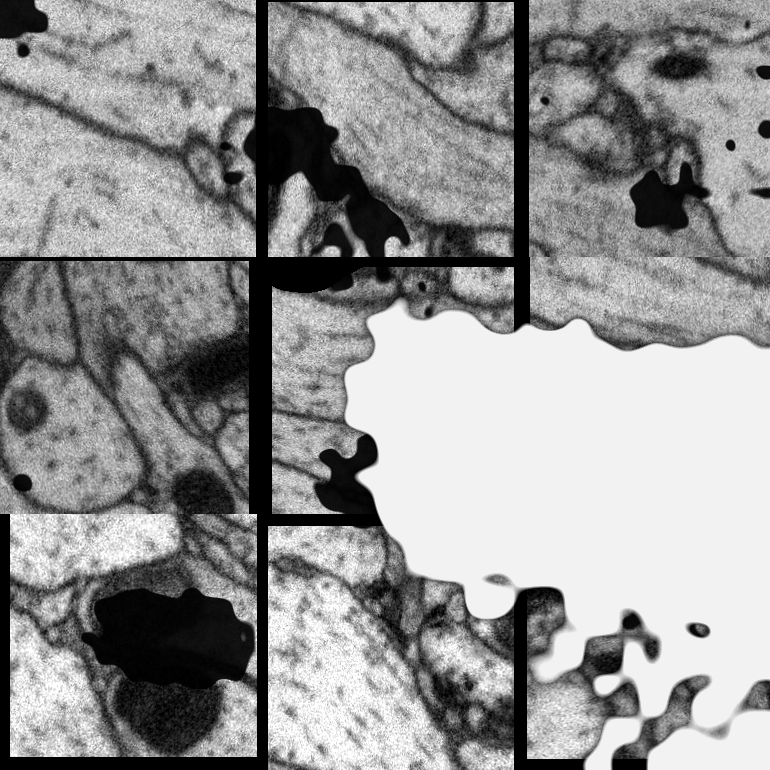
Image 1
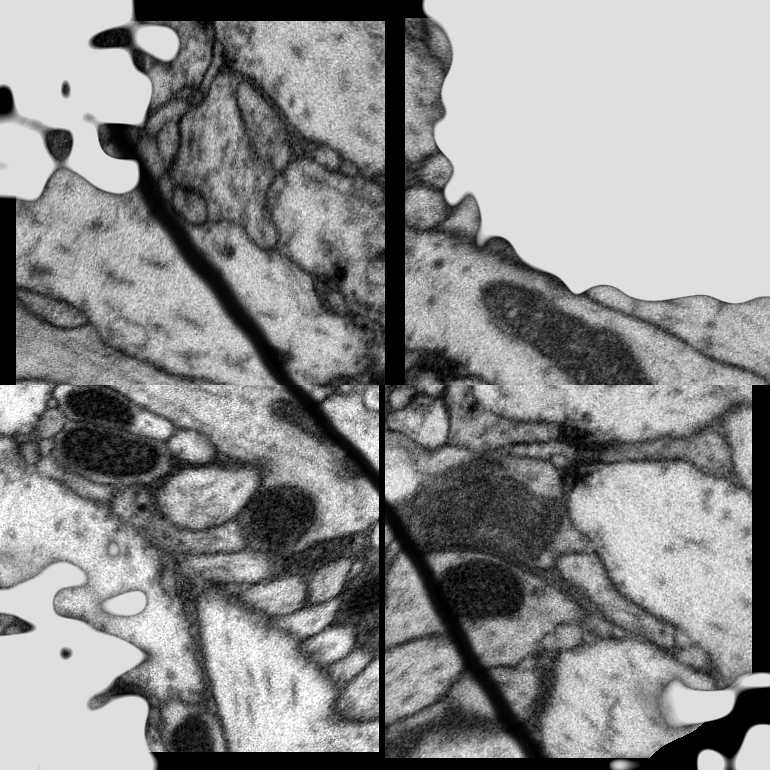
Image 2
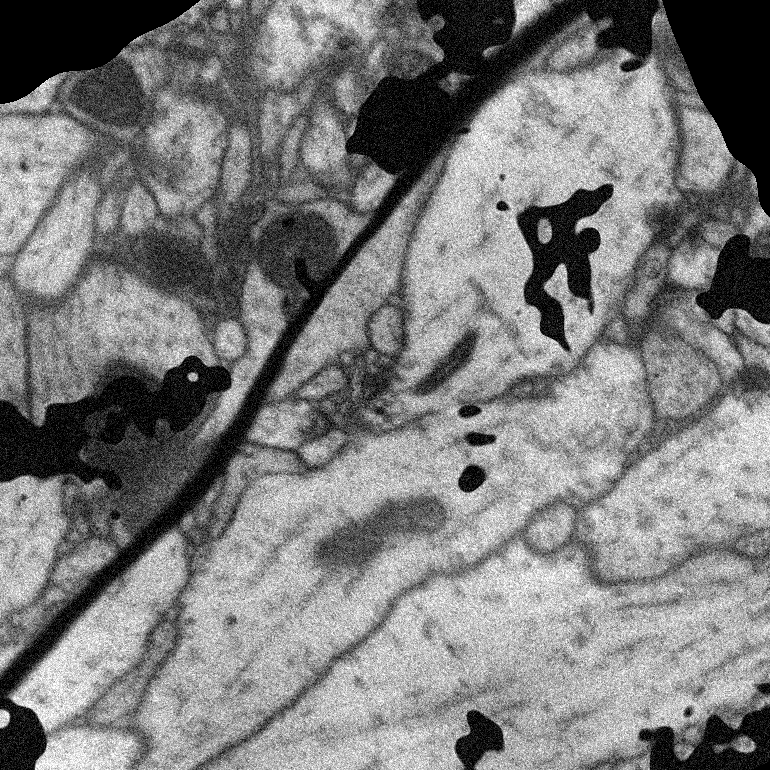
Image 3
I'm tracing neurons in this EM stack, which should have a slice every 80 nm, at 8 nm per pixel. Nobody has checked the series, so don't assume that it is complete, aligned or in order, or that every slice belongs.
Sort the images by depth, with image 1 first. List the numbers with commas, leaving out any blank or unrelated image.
1, 3, 2

